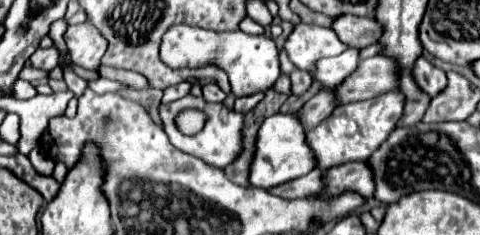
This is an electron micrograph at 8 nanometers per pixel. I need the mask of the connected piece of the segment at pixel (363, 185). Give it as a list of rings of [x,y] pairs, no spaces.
[[[346,162],[342,166],[326,170],[326,188],[320,192],[322,196],[340,194],[346,188],[362,194],[364,198],[372,198],[374,174],[368,168],[368,162]]]

